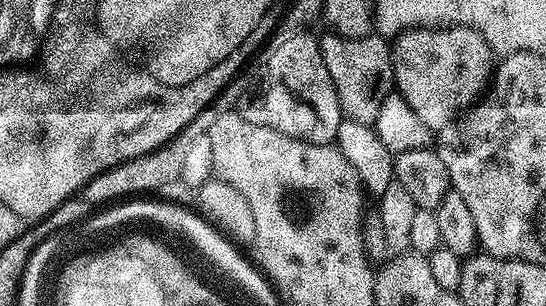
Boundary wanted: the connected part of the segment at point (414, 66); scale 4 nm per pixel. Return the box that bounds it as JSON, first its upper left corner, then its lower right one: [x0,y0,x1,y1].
[393,27,493,132]

